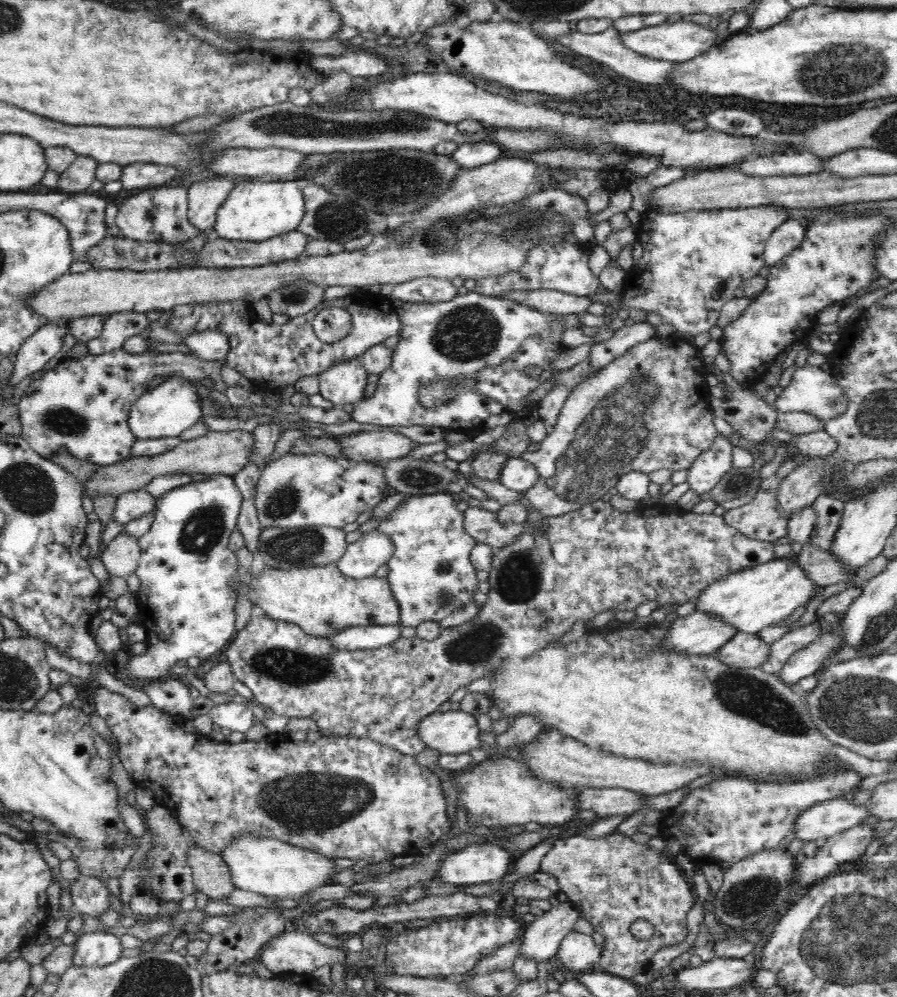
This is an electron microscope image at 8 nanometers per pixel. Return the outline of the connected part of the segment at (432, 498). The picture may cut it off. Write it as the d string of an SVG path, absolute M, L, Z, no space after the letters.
M448 492L407 495L378 523L376 529L387 534L395 546L387 560L387 582L399 604L401 626L416 628L422 622L439 623L454 610L474 603L472 593L478 591L479 580L469 556L477 542L463 527L463 512L454 506L457 500Z

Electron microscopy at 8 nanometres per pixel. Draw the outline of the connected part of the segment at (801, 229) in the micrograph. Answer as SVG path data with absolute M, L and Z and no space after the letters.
M788 218L767 241L764 250L765 266L772 267L778 264L792 250L798 249L806 234L805 222Z

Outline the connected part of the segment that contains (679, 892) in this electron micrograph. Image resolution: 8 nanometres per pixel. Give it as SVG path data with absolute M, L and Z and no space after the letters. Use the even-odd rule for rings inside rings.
M620 834L597 838L581 835L556 838L552 848L541 860L539 872L554 875L563 899L580 908L582 916L592 924L598 934L604 936L604 947L601 948L600 960L597 963L597 969L604 973L632 980L636 974L645 973L651 967L651 959L660 948L676 945L686 938L686 914L694 906L696 894L686 863L673 859L667 852L656 851L647 844L637 844L630 837ZM637 918L644 918L652 923L652 938L635 939L629 930L630 924Z

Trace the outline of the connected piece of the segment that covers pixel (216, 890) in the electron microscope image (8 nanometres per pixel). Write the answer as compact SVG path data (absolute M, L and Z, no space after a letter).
M197 844L188 848L188 864L193 870L193 883L197 892L203 892L212 902L224 902L235 884L228 863L220 854L214 854Z

